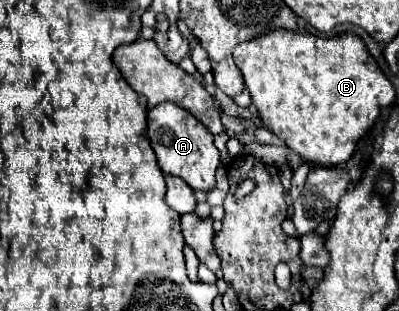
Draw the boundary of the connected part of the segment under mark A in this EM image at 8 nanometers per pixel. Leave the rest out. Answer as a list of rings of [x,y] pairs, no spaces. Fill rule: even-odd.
[[[161,103],[147,113],[147,135],[157,155],[159,167],[167,175],[181,177],[189,187],[209,191],[215,187],[215,171],[219,167],[219,149],[213,143],[213,135],[203,123],[199,123],[189,111],[175,103]]]

